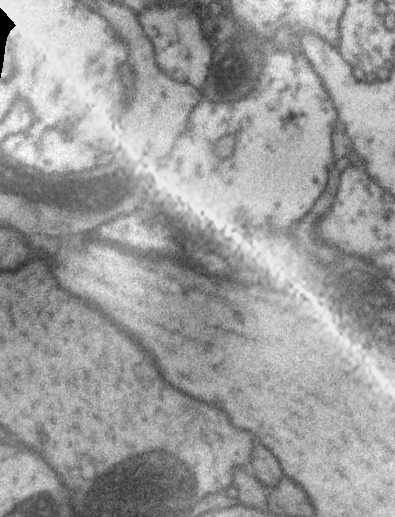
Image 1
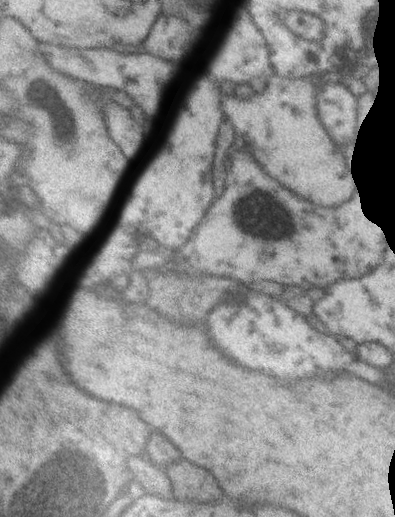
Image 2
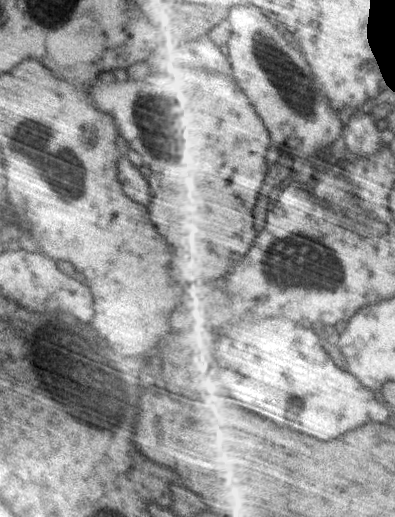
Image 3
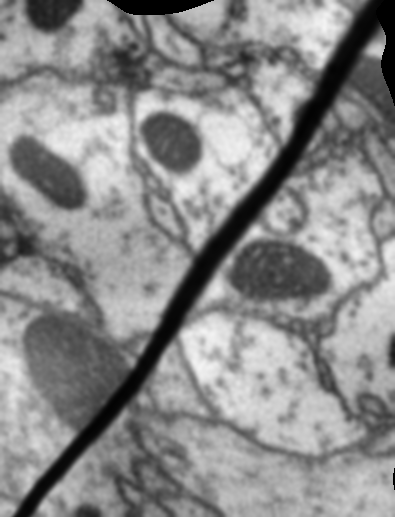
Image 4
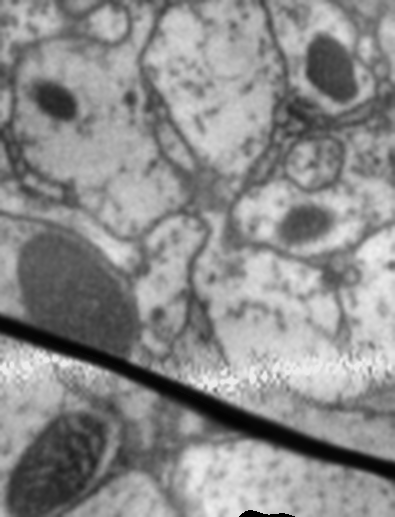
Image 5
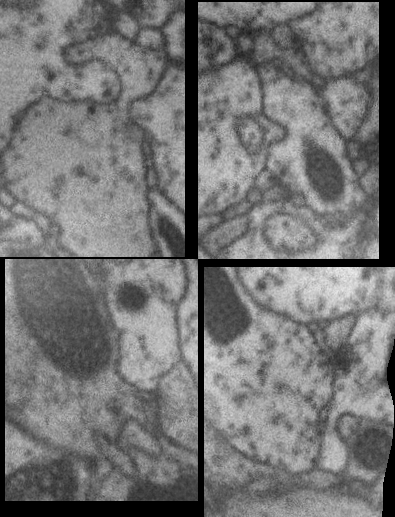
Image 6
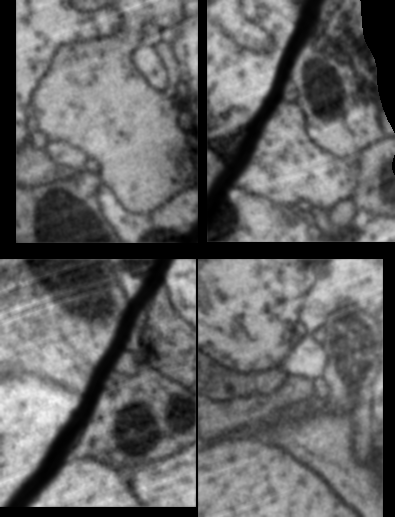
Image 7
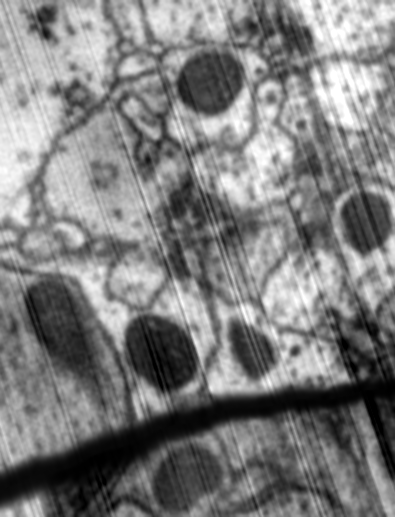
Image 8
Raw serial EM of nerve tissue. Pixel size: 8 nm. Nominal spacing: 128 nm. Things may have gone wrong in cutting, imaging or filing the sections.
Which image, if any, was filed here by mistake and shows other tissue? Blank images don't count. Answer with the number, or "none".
none

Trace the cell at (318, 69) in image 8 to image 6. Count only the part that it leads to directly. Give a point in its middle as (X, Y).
(347, 101)

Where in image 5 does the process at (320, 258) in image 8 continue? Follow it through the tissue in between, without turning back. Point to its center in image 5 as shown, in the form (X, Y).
(277, 214)

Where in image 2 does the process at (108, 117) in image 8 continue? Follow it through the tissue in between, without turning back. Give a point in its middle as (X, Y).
(78, 172)

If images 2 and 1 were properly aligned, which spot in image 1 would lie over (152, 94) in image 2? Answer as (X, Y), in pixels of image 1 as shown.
(226, 40)

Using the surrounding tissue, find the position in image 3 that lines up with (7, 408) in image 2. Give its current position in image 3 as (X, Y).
(55, 474)

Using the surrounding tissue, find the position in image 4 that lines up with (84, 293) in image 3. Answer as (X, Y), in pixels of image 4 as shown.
(95, 304)

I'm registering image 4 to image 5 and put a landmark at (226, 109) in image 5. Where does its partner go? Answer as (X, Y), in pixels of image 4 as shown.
(231, 195)

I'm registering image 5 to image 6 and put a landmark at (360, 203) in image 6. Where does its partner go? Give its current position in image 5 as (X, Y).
(382, 123)

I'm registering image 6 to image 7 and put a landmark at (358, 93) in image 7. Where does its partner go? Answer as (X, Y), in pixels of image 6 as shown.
(365, 208)

